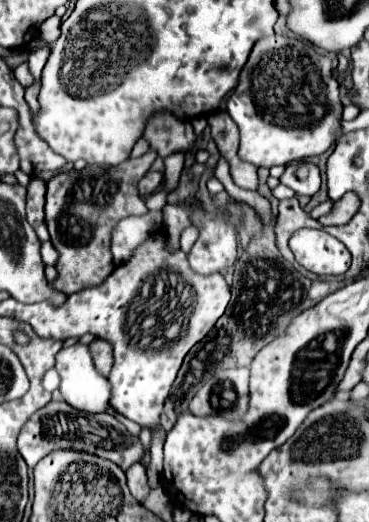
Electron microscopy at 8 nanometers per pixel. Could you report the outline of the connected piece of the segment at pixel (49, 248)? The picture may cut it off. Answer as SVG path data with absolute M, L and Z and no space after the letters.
M46 241L41 245L40 253L42 260L46 265L54 266L59 258L59 254L51 241Z

